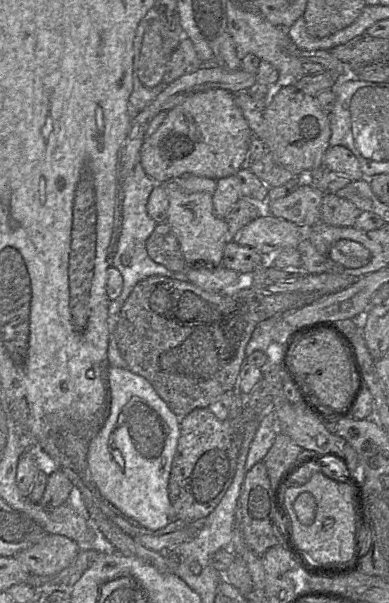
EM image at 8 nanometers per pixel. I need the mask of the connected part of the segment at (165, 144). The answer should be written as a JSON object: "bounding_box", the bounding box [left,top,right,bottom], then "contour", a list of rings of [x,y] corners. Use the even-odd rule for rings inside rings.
{"bounding_box":[140,89,252,184],"contour":[[[210,89],[192,95],[168,111],[157,131],[143,140],[140,163],[146,174],[161,184],[188,174],[219,180],[236,175],[247,164],[252,137],[235,103],[235,94]]]}

